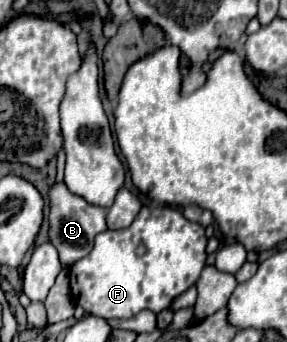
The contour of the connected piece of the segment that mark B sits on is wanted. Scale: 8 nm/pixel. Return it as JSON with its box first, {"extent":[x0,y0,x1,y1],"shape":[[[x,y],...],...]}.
{"extent":[50,184,108,254],"shape":[[[64,184],[50,188],[50,242],[64,254],[90,254],[96,234],[108,230],[106,210],[88,204],[84,198],[72,194]]]}

